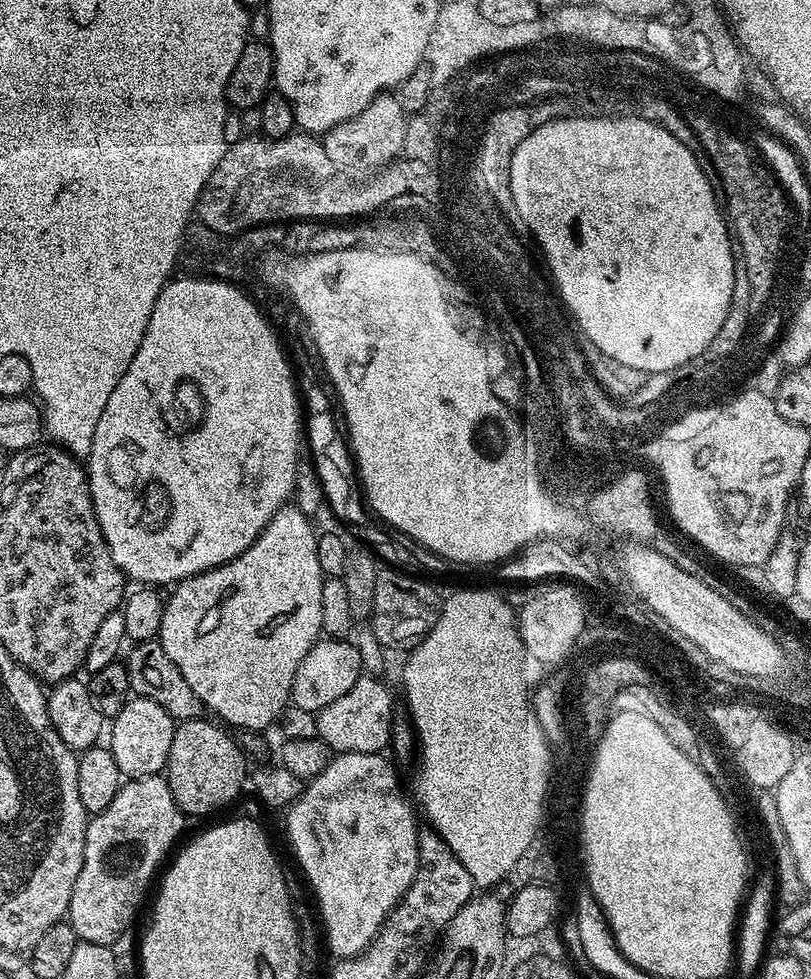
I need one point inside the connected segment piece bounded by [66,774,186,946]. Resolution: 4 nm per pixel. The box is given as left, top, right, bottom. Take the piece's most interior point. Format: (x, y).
(125, 844)

